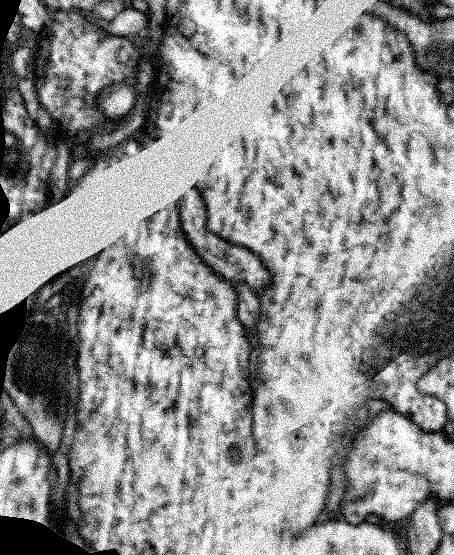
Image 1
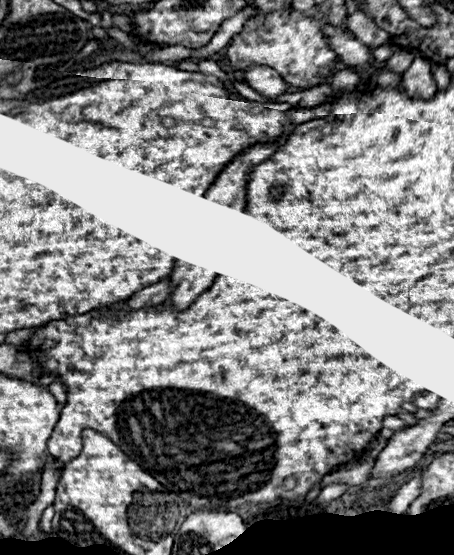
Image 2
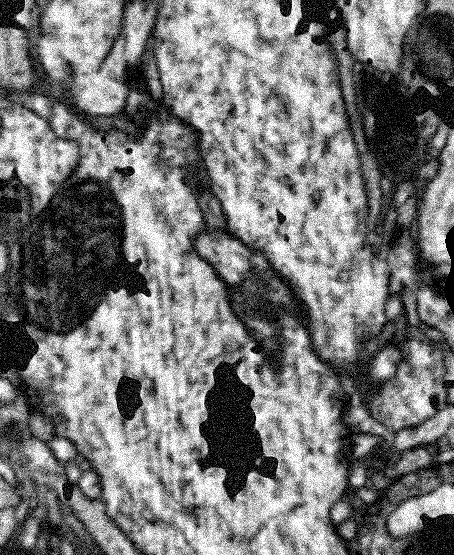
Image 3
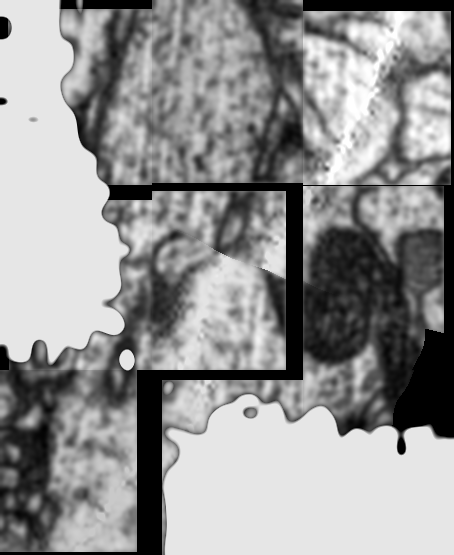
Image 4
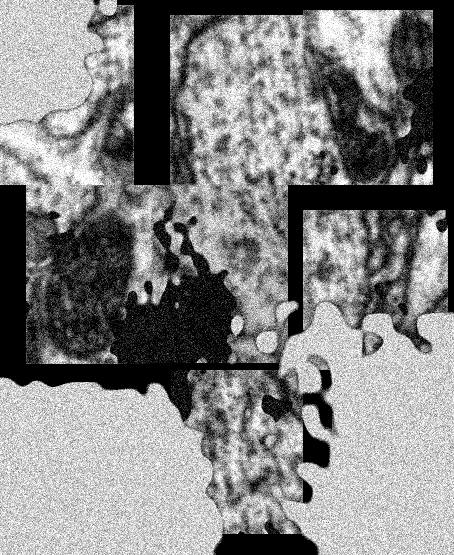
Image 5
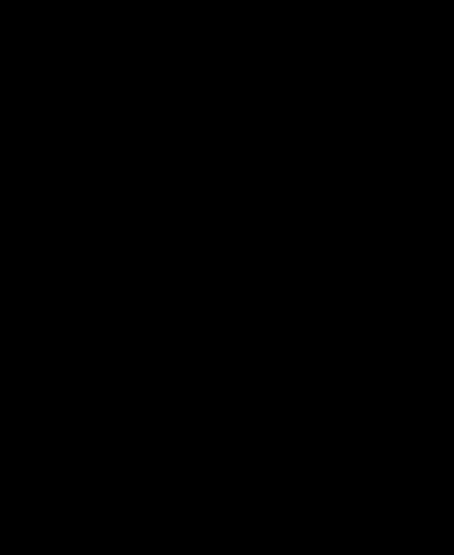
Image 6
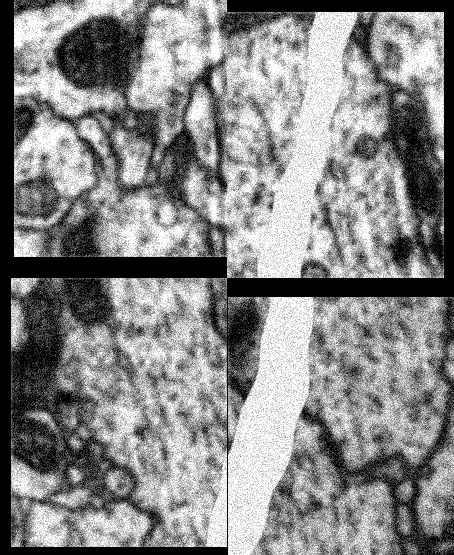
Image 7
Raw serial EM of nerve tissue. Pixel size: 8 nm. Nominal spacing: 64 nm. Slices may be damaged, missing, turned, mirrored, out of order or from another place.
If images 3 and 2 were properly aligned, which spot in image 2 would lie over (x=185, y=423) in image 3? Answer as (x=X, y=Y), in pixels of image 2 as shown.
(x=373, y=270)

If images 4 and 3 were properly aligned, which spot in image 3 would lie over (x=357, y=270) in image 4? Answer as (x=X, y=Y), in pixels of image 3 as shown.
(x=75, y=223)

